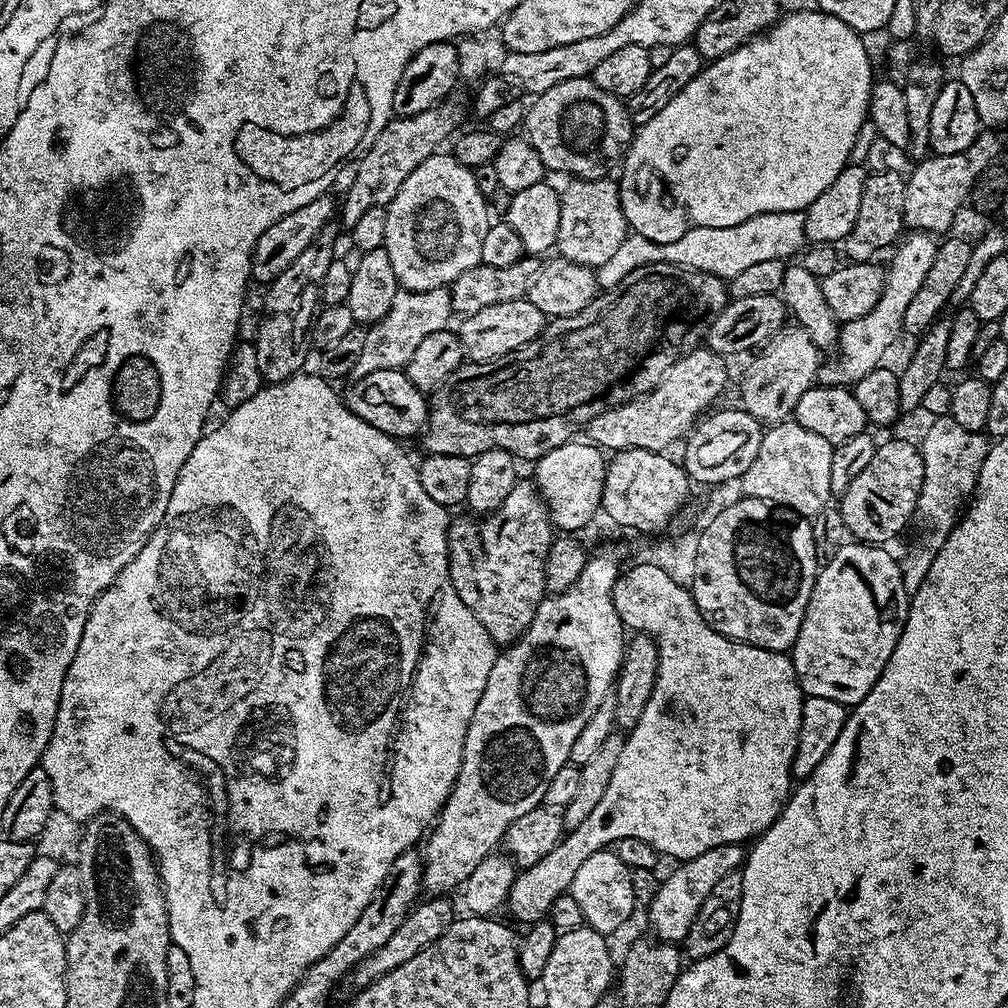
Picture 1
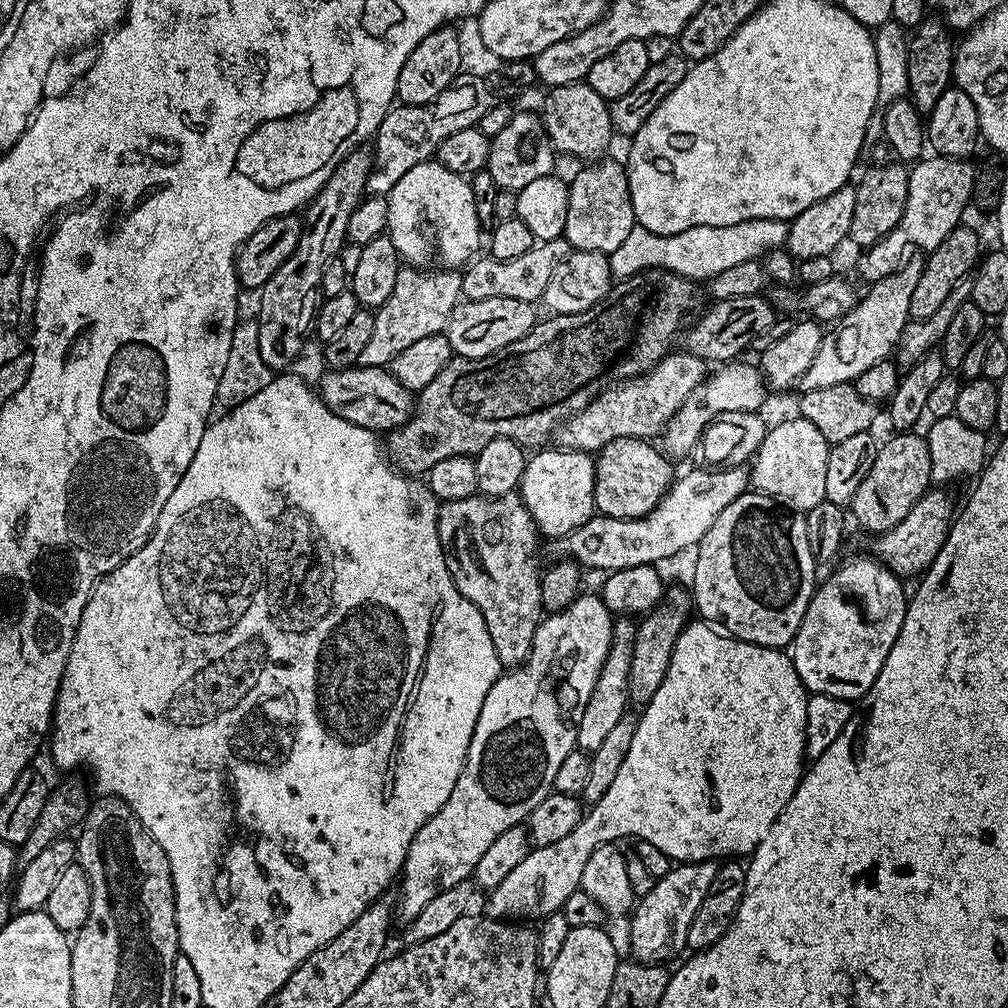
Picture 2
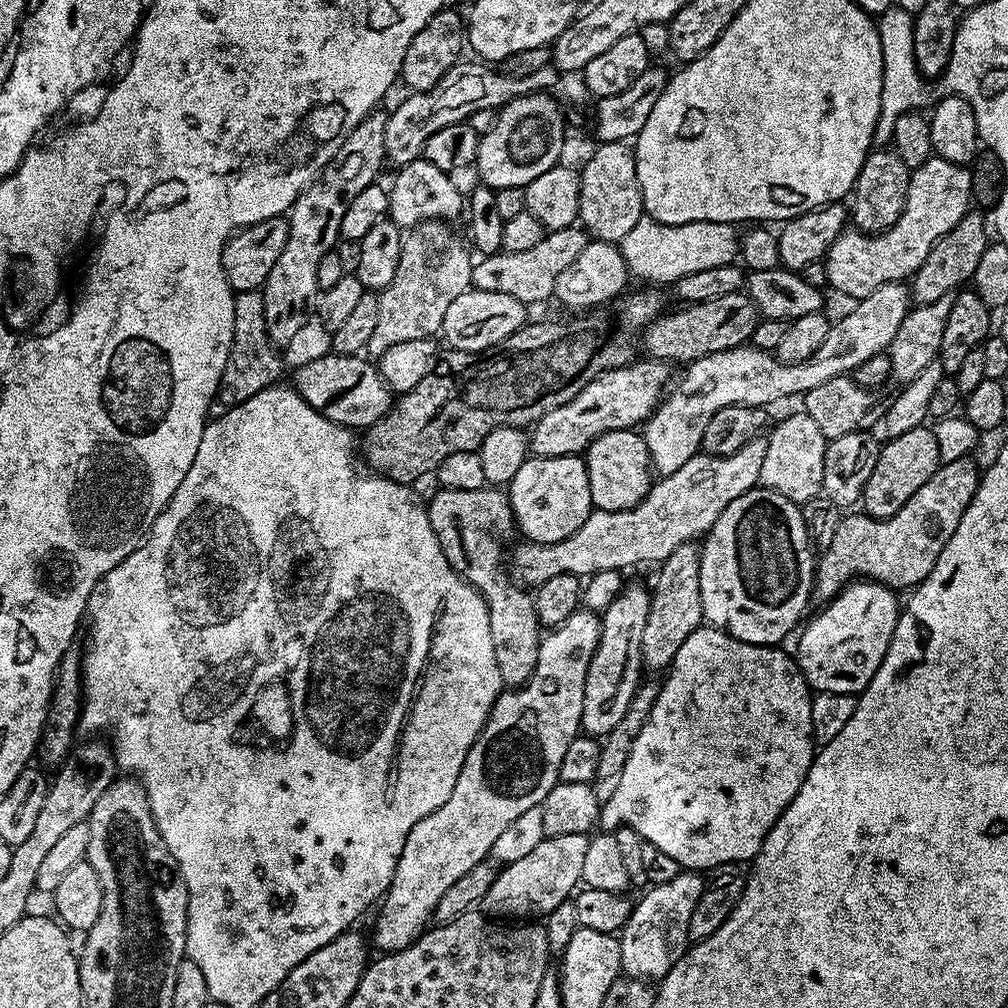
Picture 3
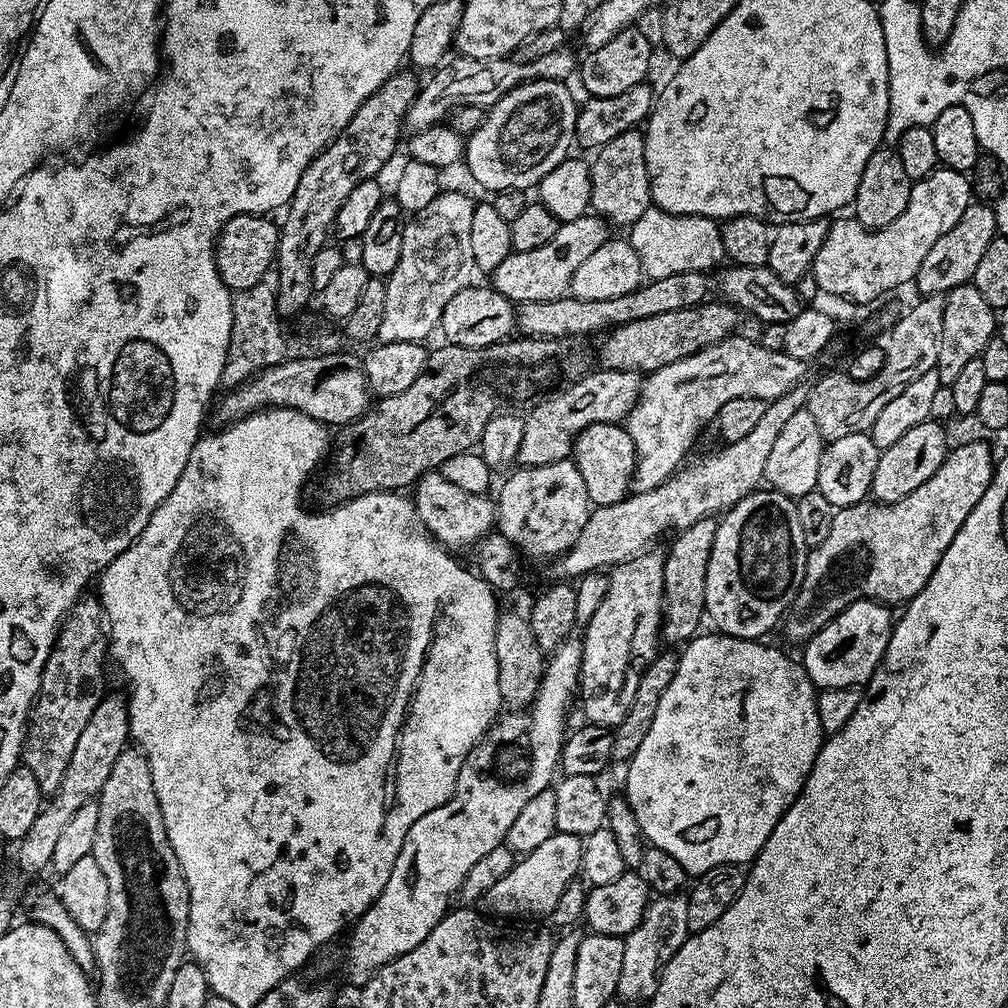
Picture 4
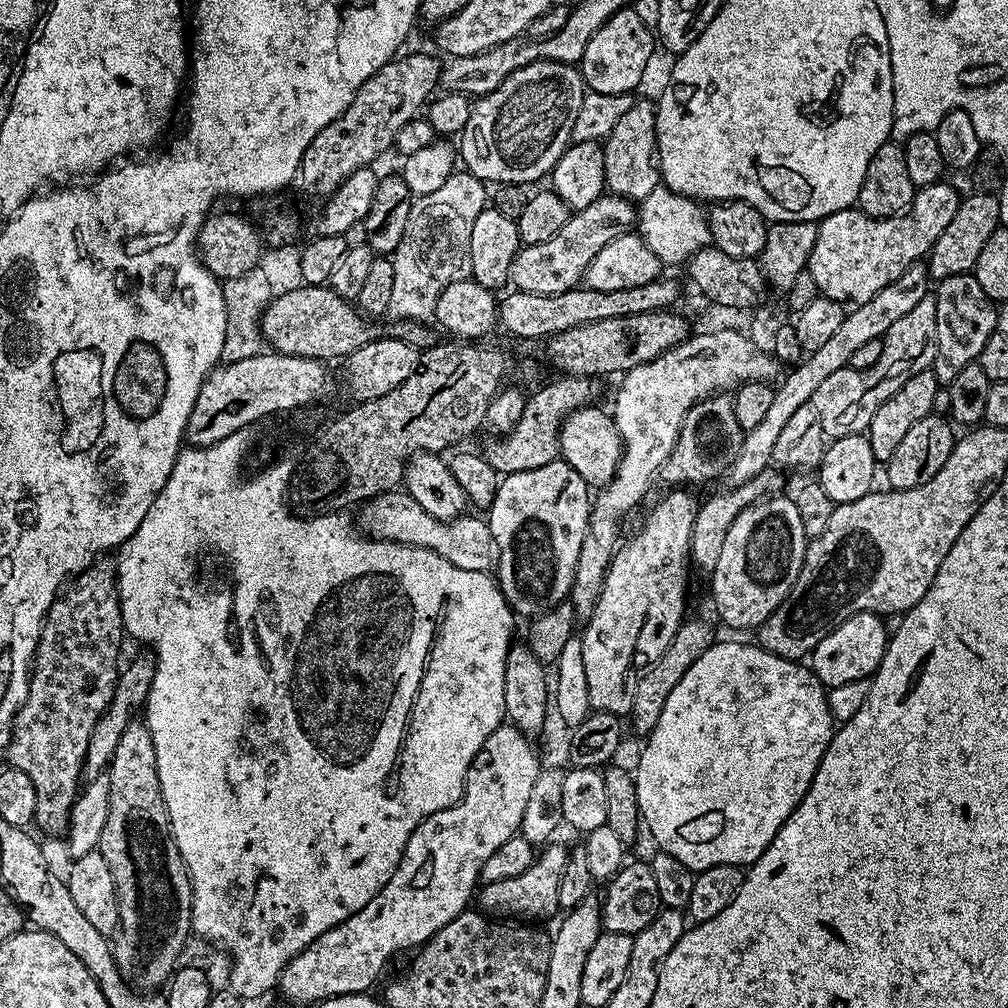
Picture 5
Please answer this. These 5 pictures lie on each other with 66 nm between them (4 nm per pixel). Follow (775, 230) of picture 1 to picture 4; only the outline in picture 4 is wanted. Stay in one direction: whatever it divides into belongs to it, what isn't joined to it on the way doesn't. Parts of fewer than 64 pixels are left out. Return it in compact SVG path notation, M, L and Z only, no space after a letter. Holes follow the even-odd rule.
M652 204L629 227L628 241L638 254L645 275L656 279L676 273L715 269L725 259L720 230L721 225L708 216L674 215Z

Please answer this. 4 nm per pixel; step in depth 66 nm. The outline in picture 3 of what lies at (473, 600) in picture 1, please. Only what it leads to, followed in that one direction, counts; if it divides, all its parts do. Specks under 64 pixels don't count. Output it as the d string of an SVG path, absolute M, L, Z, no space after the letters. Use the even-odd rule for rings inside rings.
M485 486L476 490L448 489L441 487L437 491L438 492L433 494L432 500L429 499L427 501L430 526L434 526L434 534L442 546L442 550L446 554L450 566L453 570L460 573L464 578L465 584L476 589L476 591L480 593L480 597L486 602L488 613L490 614L490 638L494 642L494 658L498 658L498 674L500 675L501 681L508 686L522 685L534 674L534 666L538 662L538 650L540 649L540 642L542 639L542 625L538 618L538 614L534 610L534 602L532 601L533 593L525 590L521 585L517 584L516 581L512 579L509 569L506 567L506 548L504 552L504 543L511 538L512 532L514 536L514 533L517 531L516 521L512 519L512 507L508 501L507 491L501 490L496 486Z

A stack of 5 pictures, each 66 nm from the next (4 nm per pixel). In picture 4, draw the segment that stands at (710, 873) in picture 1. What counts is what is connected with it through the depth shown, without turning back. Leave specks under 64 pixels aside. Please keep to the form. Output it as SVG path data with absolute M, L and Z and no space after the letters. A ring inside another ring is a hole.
M657 895L655 899L649 903L646 914L642 918L642 922L629 936L623 937L624 953L622 954L622 974L618 978L618 986L616 987L616 996L625 1002L631 1000L641 1000L647 1002L651 1000L652 995L658 990L658 982L660 981L660 973L664 971L666 965L670 962L670 958L674 958L674 954L682 946L682 942L688 939L690 933L686 926L686 906L687 899L683 895L674 896Z

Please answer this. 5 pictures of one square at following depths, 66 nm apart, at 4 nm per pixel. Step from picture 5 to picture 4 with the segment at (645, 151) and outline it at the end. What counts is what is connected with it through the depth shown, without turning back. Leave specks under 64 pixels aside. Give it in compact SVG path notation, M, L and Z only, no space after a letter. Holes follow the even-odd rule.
M632 129L618 134L610 142L606 142L595 153L596 161L591 161L590 167L592 169L592 203L590 205L591 211L595 215L604 217L609 225L616 226L616 224L624 224L624 226L631 226L645 210L652 204L652 191L649 188L649 172L646 170L645 158L645 140L643 133L639 129Z

